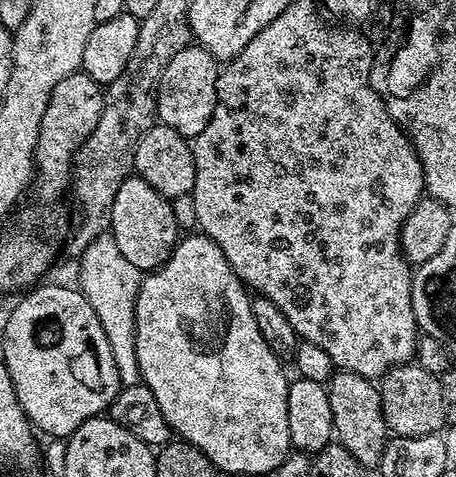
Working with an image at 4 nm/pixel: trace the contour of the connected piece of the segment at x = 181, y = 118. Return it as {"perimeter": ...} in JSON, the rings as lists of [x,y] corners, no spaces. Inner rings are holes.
{"perimeter":[[[189,45],[181,49],[181,53],[173,53],[169,61],[164,65],[163,71],[159,75],[159,85],[155,88],[155,114],[158,122],[166,125],[169,129],[177,129],[183,138],[193,141],[209,125],[209,117],[213,117],[213,109],[217,103],[217,81],[221,67],[214,55],[211,55],[198,45]]]}

